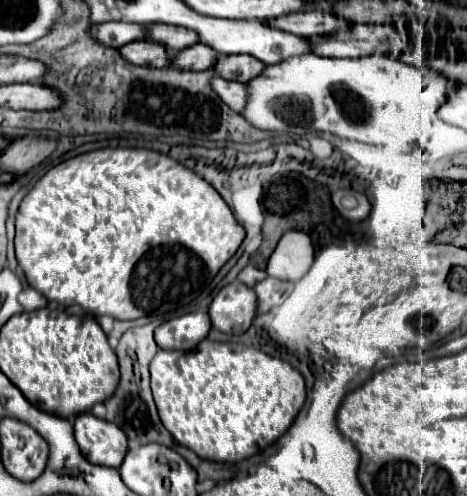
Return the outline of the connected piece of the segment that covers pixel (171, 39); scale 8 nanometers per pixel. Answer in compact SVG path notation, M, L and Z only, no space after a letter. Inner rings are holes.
M151 24L153 26L153 42L161 42L165 46L169 46L169 50L173 54L199 44L199 34L189 30L189 28L179 28L179 26L169 26L169 24Z

